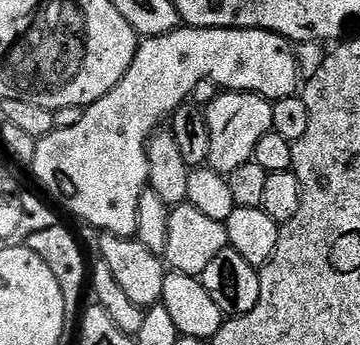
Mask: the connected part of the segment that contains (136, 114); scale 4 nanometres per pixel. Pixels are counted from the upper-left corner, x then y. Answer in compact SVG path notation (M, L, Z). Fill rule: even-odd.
M184 25L178 30L169 32L165 36L157 36L156 38L143 38L139 44L139 51L135 54L133 64L125 72L123 79L118 82L112 90L105 96L101 96L101 100L97 100L93 105L84 109L81 120L77 120L77 124L73 124L73 128L61 128L54 130L49 136L40 138L36 144L36 156L33 163L35 170L35 178L72 214L75 218L80 218L83 222L88 222L91 226L96 226L96 231L106 232L108 234L116 234L122 238L132 237L137 228L137 204L141 204L141 196L144 190L148 189L149 183L149 164L147 163L147 143L151 140L151 135L156 133L160 124L166 123L171 115L175 113L177 107L184 105L188 101L187 98L202 82L207 82L212 78L217 85L223 86L227 92L246 92L248 94L259 94L262 98L268 100L278 100L281 98L292 97L300 89L301 77L299 74L299 61L296 58L296 47L292 45L288 39L283 38L279 34L273 33L271 30L207 30L204 26Z

